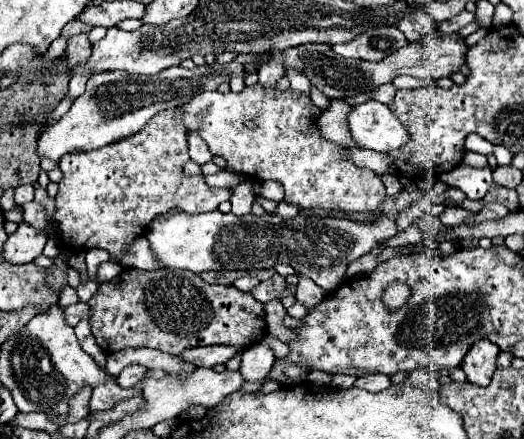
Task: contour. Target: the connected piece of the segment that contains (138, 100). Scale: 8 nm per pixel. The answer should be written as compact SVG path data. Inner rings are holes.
M249 53L249 55L237 55L227 65L215 61L213 65L203 65L195 69L169 67L153 77L137 77L119 71L93 75L87 81L87 91L71 105L71 109L61 117L57 125L49 127L49 131L41 135L37 153L47 155L53 161L59 161L65 153L91 151L121 141L125 137L131 137L137 131L141 131L143 125L159 111L179 107L205 89L215 91L221 83L229 83L231 77L245 77L247 75L245 65L259 63L259 57L263 55Z

